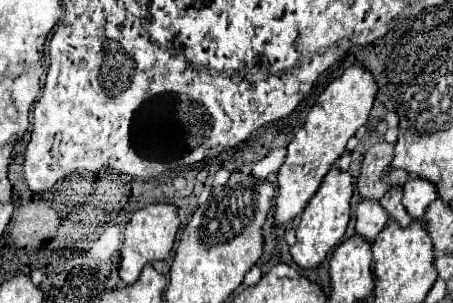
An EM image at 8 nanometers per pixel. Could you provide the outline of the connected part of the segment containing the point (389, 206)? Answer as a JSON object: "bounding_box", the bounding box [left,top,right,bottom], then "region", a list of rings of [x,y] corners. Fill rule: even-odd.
{"bounding_box":[382,187,412,225],"region":[[[390,187],[386,191],[386,195],[382,197],[382,207],[388,211],[390,219],[396,219],[400,225],[408,225],[412,221],[412,217],[408,215],[408,211],[402,205],[402,187]]]}

